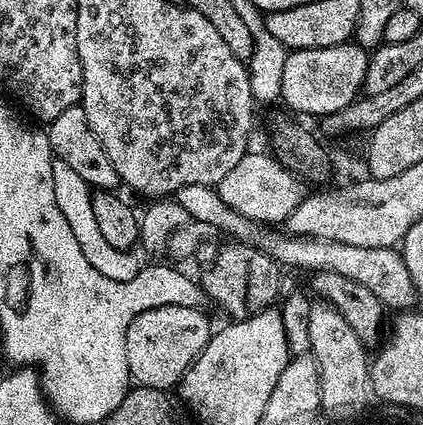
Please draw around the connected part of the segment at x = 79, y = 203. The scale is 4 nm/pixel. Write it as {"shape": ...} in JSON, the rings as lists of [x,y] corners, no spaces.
{"shape":[[[53,159],[52,169],[54,170],[56,205],[58,210],[62,210],[62,218],[66,218],[66,222],[70,222],[70,231],[74,234],[78,246],[82,246],[82,254],[86,254],[90,266],[94,266],[94,270],[98,270],[98,274],[106,274],[106,278],[114,278],[114,282],[130,282],[130,278],[134,278],[140,273],[142,261],[136,257],[135,251],[114,250],[114,246],[110,246],[110,242],[106,242],[105,236],[99,232],[92,205],[93,189],[88,187],[88,183],[76,171],[70,170],[70,166],[66,166],[66,162]]]}

